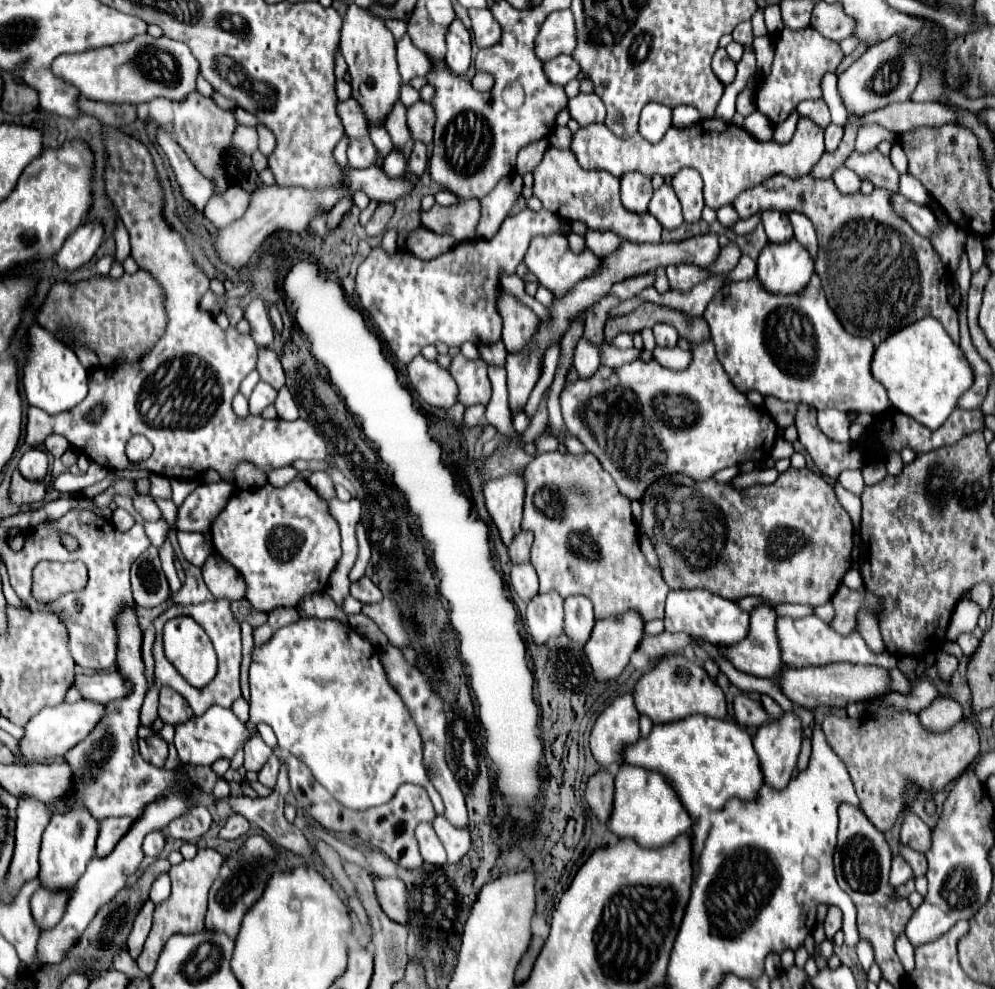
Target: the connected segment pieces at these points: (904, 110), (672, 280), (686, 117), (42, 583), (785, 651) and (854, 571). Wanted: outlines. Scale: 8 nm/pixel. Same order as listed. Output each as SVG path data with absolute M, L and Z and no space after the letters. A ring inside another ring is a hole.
M895 102L881 110L869 112L861 118L861 126L879 124L893 134L903 134L921 126L943 126L943 124L959 124L955 112L943 108L937 102Z
M677 264L677 266L667 266L665 274L669 278L669 284L679 290L679 292L689 292L695 284L701 280L709 278L709 274L703 268L697 268L693 264Z
M693 106L673 108L673 124L677 128L685 128L685 126L691 126L695 122L699 122L699 114L697 114L697 110L693 110Z
M39 562L33 568L33 596L39 602L53 602L67 592L81 590L87 582L83 562Z
M777 616L777 640L779 640L779 650L781 650L781 660L785 666L825 666L831 662L849 662L849 664L863 664L863 666L879 666L879 668L895 668L897 658L889 652L875 654L865 640L853 632L849 636L841 636L832 628L825 624L817 616L807 616L807 618L787 618L787 616ZM809 630L811 630L811 642L809 642Z
M853 566L853 568L843 576L843 584L845 584L847 588L853 588L853 590L857 590L857 588L863 584L863 578L861 578L857 566Z

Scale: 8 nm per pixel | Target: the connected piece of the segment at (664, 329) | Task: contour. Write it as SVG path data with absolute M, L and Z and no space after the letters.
M657 324L657 326L653 326L653 334L655 334L657 346L661 346L661 348L675 348L677 346L679 334L677 334L677 330L673 326Z

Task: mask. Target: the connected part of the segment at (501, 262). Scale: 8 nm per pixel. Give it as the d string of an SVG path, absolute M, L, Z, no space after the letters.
M523 208L519 214L505 218L495 238L457 244L453 250L427 262L415 258L411 252L399 250L385 254L385 250L373 248L357 272L361 306L369 312L393 354L405 364L411 362L423 346L435 344L437 340L451 348L459 348L467 340L473 344L479 340L499 340L501 316L495 306L499 272L515 272L533 234L555 234L559 228L561 220L549 214L549 210L531 212Z

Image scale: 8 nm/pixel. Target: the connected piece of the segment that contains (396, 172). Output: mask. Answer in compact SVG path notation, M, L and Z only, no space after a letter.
M393 150L389 154L389 158L385 158L383 162L383 172L389 178L399 178L405 174L405 162L401 162L401 154L397 154L397 150Z

